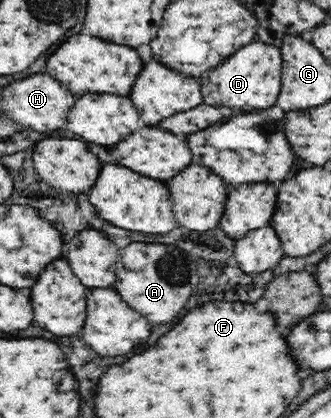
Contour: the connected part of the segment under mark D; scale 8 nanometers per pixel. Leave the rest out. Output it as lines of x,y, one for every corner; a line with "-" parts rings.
257,39
235,50
225,61
197,78
203,103
231,109
263,109
273,107
281,89
282,55
280,48

